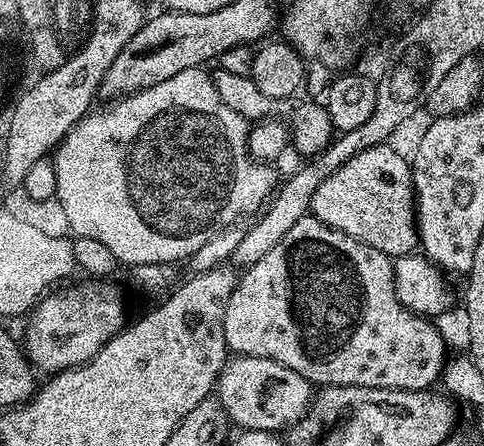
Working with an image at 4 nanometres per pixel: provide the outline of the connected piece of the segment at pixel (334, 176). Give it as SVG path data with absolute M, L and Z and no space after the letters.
M388 145L368 148L367 151L352 156L352 160L348 160L340 168L336 168L336 172L332 172L316 188L310 209L313 217L318 218L324 224L384 252L392 260L405 254L415 253L416 247L419 245L412 166L405 158L396 156Z

